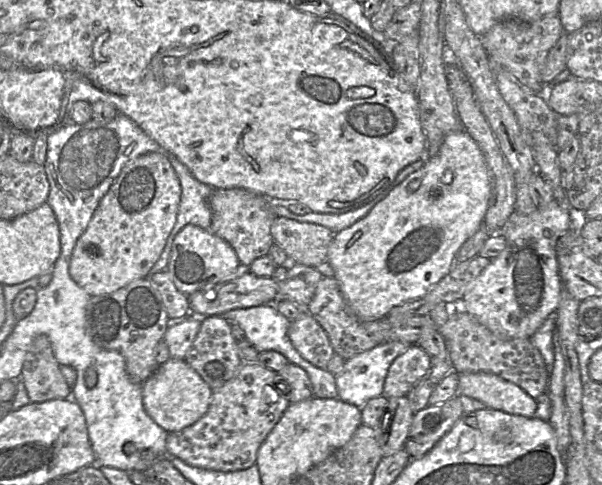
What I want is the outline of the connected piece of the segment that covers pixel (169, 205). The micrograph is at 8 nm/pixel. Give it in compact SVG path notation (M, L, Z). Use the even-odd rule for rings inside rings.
M150 152L129 161L100 200L73 249L71 278L90 296L109 294L147 278L176 223L180 198L180 181L165 156Z

